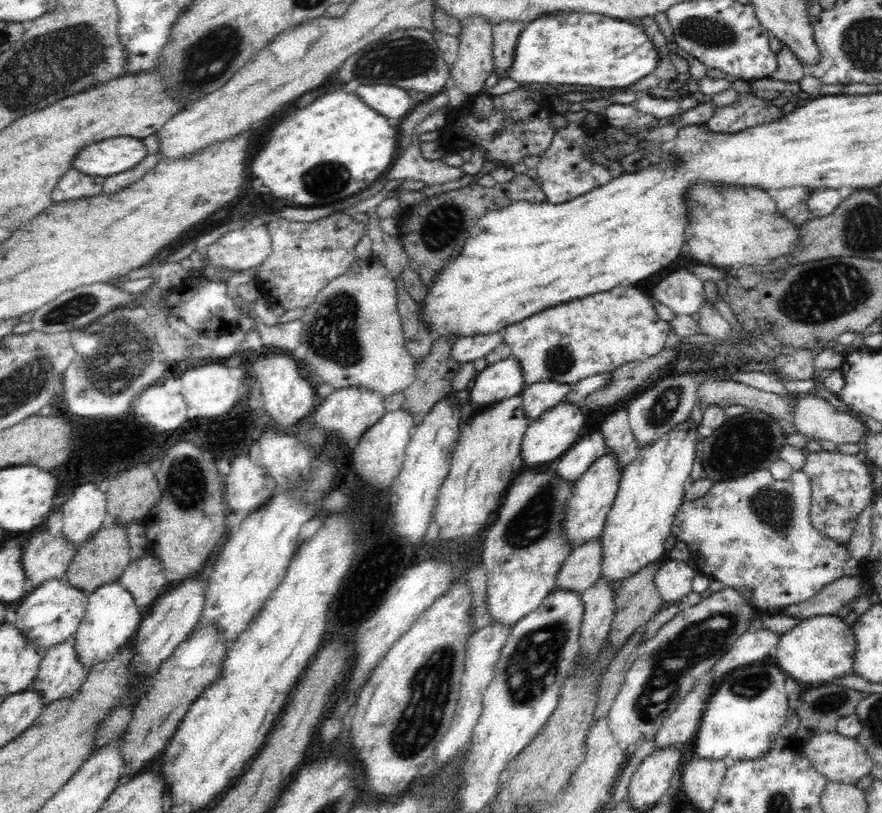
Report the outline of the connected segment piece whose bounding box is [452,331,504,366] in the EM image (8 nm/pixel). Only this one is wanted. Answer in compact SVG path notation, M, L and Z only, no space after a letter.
M503 331L496 334L480 334L480 336L458 337L452 346L452 357L458 361L458 366L466 362L474 362L494 350L504 341Z

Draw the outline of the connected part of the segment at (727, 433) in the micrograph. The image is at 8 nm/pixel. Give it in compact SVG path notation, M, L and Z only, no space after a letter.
M747 409L735 419L723 422L710 436L704 437L697 450L702 461L703 476L713 482L722 482L734 476L769 470L775 460L779 459L778 448L784 444L787 444L786 433L778 424L777 418L761 410Z

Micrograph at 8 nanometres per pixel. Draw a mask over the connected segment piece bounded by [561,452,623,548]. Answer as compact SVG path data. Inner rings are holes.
M608 452L604 456L598 457L598 460L574 481L561 525L562 529L566 531L568 543L572 545L572 548L582 546L587 540L600 536L604 530L608 512L614 504L622 475L623 472L621 472L616 455Z

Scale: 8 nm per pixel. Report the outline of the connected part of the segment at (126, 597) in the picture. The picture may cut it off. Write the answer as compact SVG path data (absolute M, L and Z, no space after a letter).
M119 580L94 589L94 592L89 596L84 618L74 634L74 646L79 662L87 670L92 670L96 664L112 660L118 649L132 643L144 615L140 607L136 605L132 594L126 590L126 587L122 587Z

